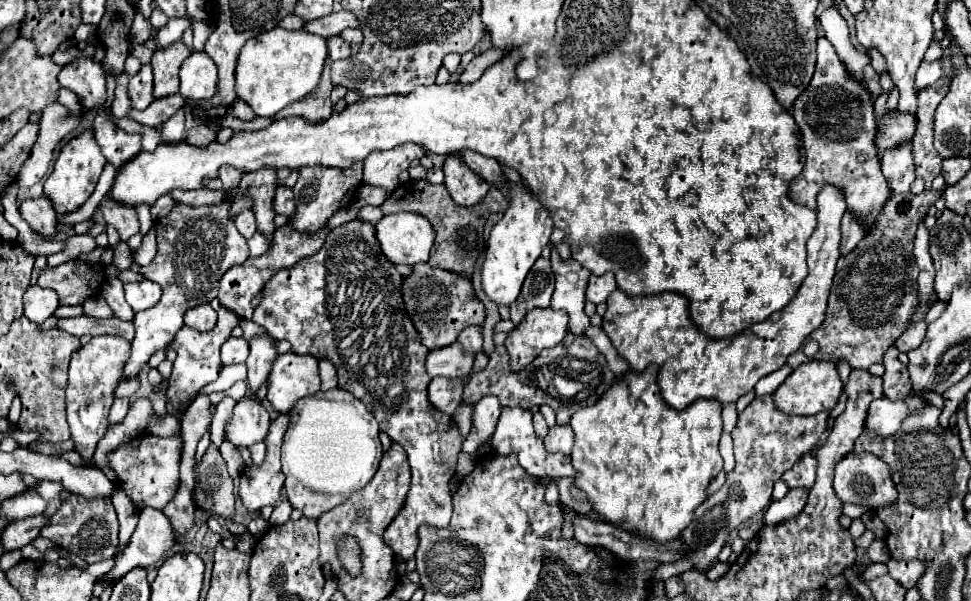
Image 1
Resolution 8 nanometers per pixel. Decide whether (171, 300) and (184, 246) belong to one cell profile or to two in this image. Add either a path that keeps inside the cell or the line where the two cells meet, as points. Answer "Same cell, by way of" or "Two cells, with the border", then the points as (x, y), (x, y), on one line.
Same cell, by way of (180, 291)

